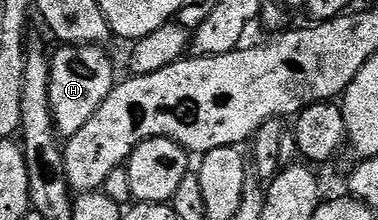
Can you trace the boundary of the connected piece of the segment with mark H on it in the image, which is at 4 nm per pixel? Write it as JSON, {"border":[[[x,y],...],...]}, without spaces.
{"border":[[[70,43],[67,45],[57,46],[57,51],[54,50],[50,55],[52,68],[50,69],[50,105],[52,106],[52,121],[56,125],[56,134],[60,137],[70,137],[74,133],[78,133],[78,129],[82,129],[82,125],[86,125],[86,121],[90,121],[90,117],[94,117],[94,113],[98,113],[98,105],[102,105],[102,101],[106,101],[106,97],[112,92],[114,84],[117,82],[118,76],[112,72],[112,59],[104,52],[103,46],[95,43]]]}

